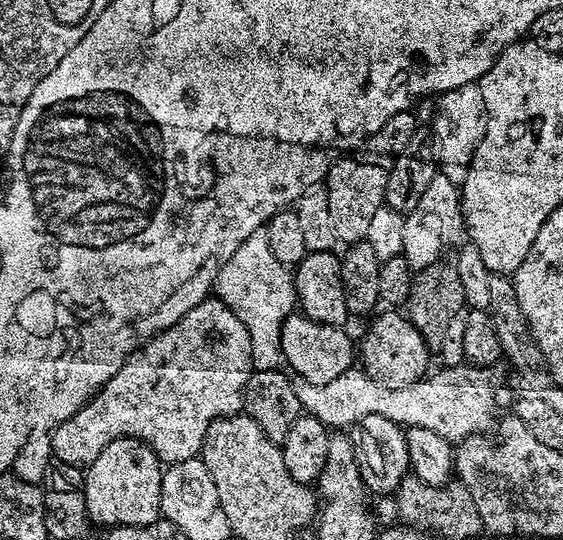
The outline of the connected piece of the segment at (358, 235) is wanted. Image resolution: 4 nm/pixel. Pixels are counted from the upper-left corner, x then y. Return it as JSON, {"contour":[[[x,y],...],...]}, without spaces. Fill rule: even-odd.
{"contour":[[[352,158],[335,160],[322,184],[323,191],[327,192],[329,198],[330,219],[334,234],[337,241],[345,245],[367,240],[374,213],[385,207],[384,195],[388,177],[388,169],[382,166],[370,166],[359,158],[348,159]]]}

